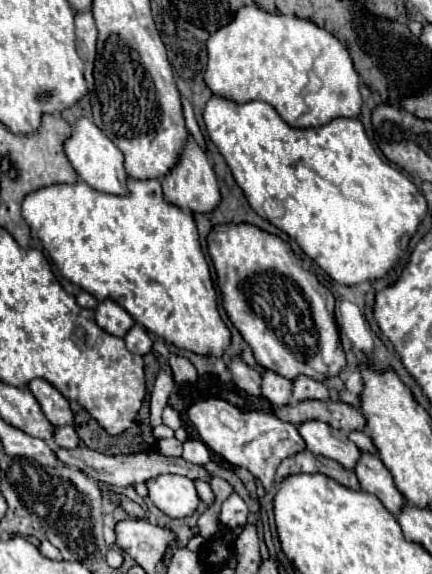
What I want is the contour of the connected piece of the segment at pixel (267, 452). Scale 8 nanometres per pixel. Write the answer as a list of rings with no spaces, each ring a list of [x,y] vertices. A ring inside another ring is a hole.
[[[208,398],[192,404],[188,410],[188,418],[192,420],[202,442],[210,450],[214,450],[218,456],[222,456],[234,466],[248,468],[262,482],[266,493],[270,492],[274,484],[274,472],[278,464],[284,458],[294,456],[306,448],[306,442],[294,424],[276,418],[276,414],[242,412],[220,398]]]

